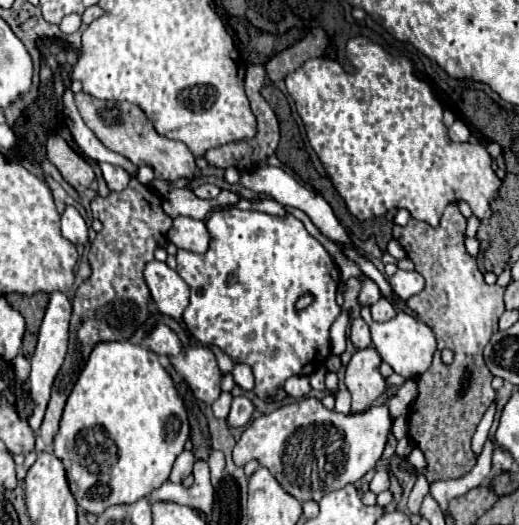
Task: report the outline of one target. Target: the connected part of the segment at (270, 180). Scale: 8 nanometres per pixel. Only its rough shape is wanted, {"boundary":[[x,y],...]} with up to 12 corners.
{"boundary":[[279,167],[241,171],[239,183],[305,211],[329,239],[351,243],[319,193]]}

